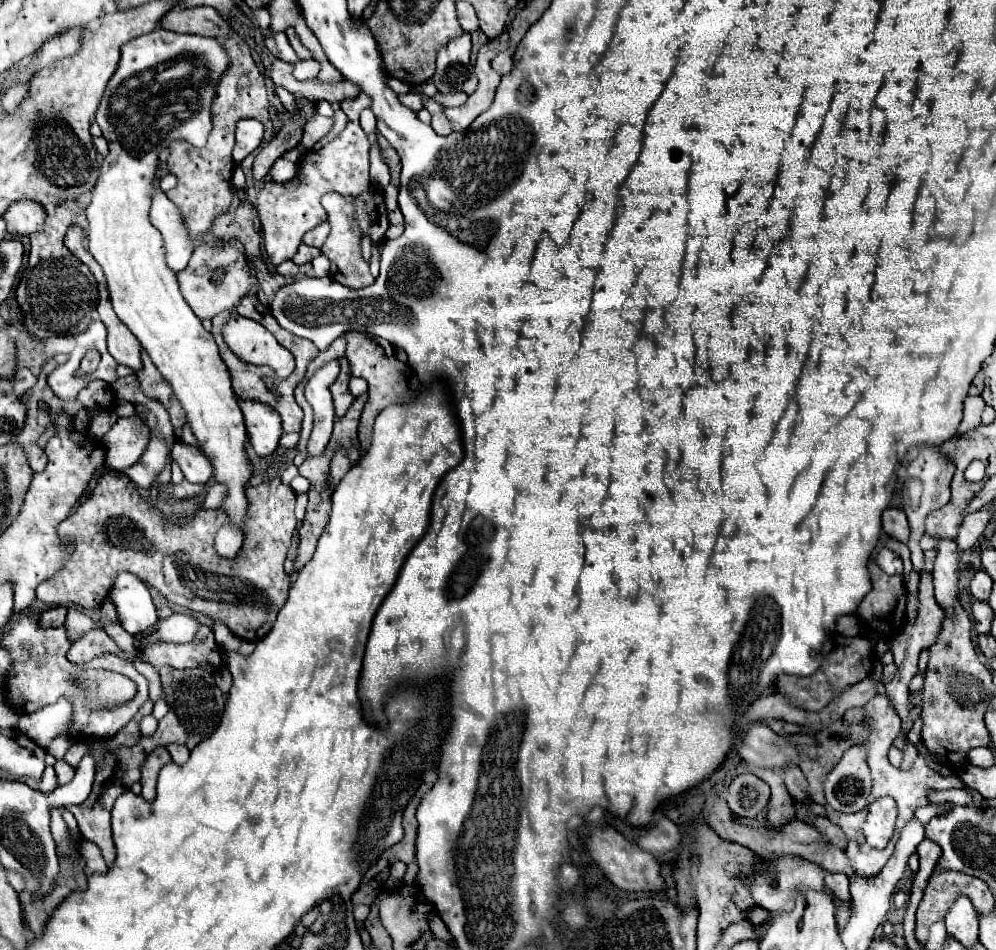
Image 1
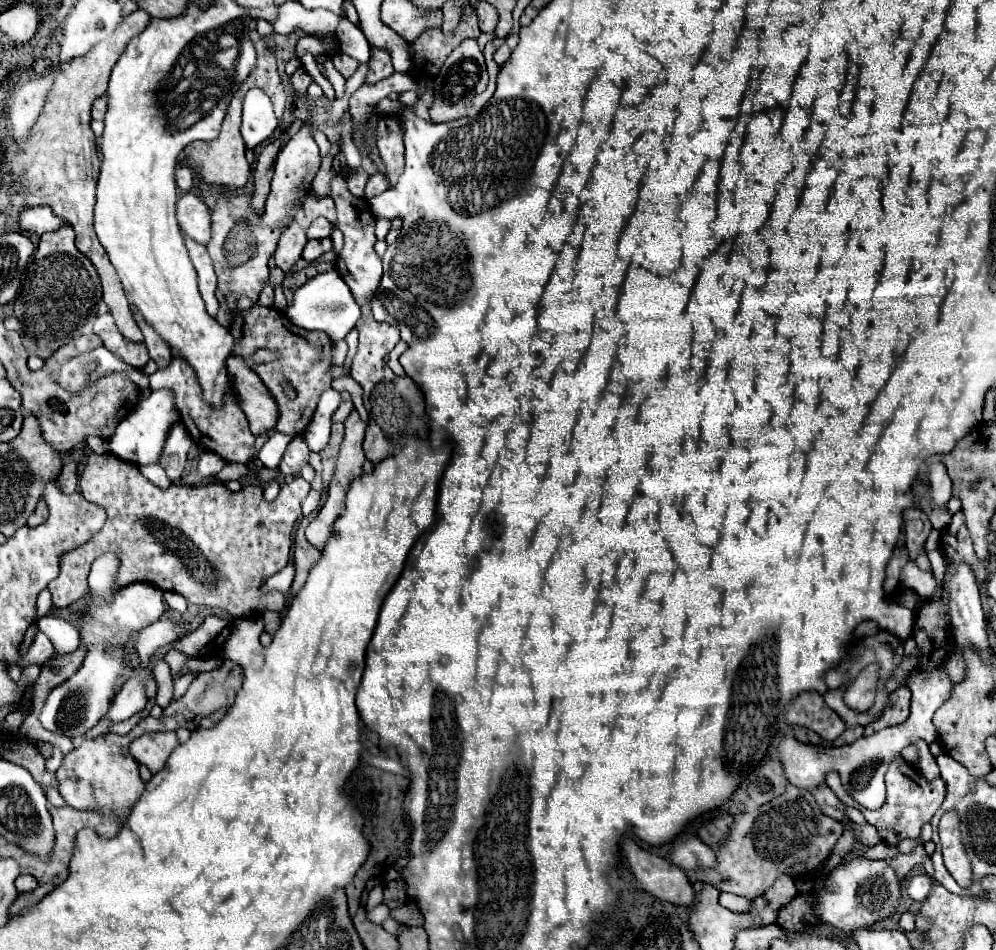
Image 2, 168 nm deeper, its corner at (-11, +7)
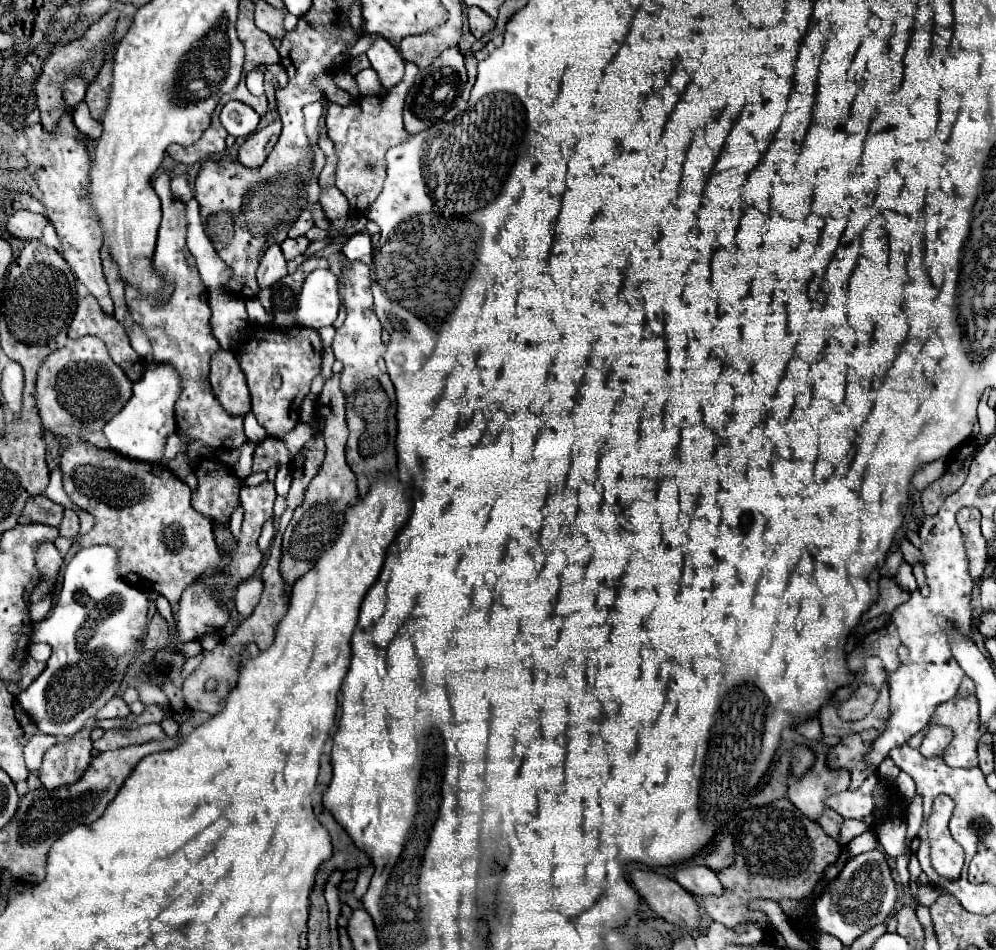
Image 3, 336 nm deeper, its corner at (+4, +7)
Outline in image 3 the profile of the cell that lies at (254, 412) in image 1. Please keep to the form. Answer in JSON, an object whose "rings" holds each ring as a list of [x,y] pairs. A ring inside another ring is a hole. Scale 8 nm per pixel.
{"rings":[[[217,350],[211,356],[211,376],[209,382],[221,406],[235,416],[247,416],[251,412],[249,388],[245,374],[231,350]]]}

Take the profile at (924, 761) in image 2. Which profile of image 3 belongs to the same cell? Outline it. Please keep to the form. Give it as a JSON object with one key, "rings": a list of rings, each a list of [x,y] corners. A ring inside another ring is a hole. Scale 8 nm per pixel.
{"rings":[[[915,794],[915,798],[911,800],[911,804],[907,806],[907,842],[911,842],[919,828],[921,828],[921,822],[923,822],[923,798],[919,794]]]}

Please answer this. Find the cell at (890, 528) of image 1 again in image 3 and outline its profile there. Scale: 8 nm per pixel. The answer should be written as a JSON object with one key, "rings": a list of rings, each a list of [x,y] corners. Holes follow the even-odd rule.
{"rings":[[[903,538],[901,540],[901,544],[899,544],[899,550],[901,550],[901,554],[903,554],[903,560],[907,562],[907,564],[915,564],[915,562],[921,562],[921,552],[907,540],[907,538]]]}

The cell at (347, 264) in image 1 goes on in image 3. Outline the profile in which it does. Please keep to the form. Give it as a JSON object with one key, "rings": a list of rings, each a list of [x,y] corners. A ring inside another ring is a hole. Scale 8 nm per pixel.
{"rings":[[[337,252],[329,270],[337,276],[339,298],[347,310],[347,318],[343,328],[335,334],[333,352],[335,358],[343,362],[341,372],[341,390],[347,400],[347,424],[349,424],[349,440],[347,440],[347,464],[355,470],[355,474],[373,476],[375,472],[387,472],[397,466],[397,402],[395,388],[385,372],[379,370],[377,360],[383,356],[385,346],[381,342],[381,324],[373,310],[371,296],[371,278],[369,268],[361,260],[347,260],[343,252]]]}

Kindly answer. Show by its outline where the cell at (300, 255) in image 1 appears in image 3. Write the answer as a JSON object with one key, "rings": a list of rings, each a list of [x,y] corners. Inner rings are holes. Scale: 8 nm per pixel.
{"rings":[[[305,236],[295,238],[295,240],[293,240],[293,238],[287,238],[287,240],[281,242],[281,250],[283,250],[285,260],[293,260],[293,258],[305,254],[307,248],[309,248],[309,240],[307,240]]]}

